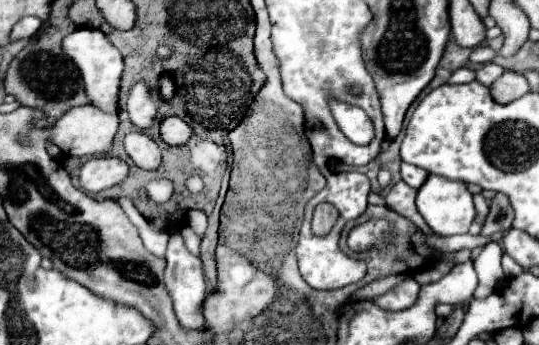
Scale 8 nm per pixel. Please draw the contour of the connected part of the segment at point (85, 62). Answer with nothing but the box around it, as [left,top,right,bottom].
[61,27,123,113]

